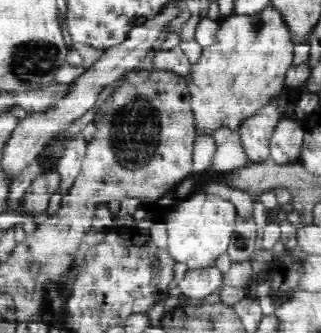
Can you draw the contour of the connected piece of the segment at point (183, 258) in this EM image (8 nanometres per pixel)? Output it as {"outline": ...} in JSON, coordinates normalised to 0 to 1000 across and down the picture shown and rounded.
{"outline":[[[598,577],[579,595],[551,601],[520,646],[502,661],[523,709],[526,763],[539,781],[570,787],[583,805],[639,805],[657,799],[673,775],[704,757],[726,709],[741,661],[738,625],[720,601],[704,601],[688,583],[623,583]]]}

